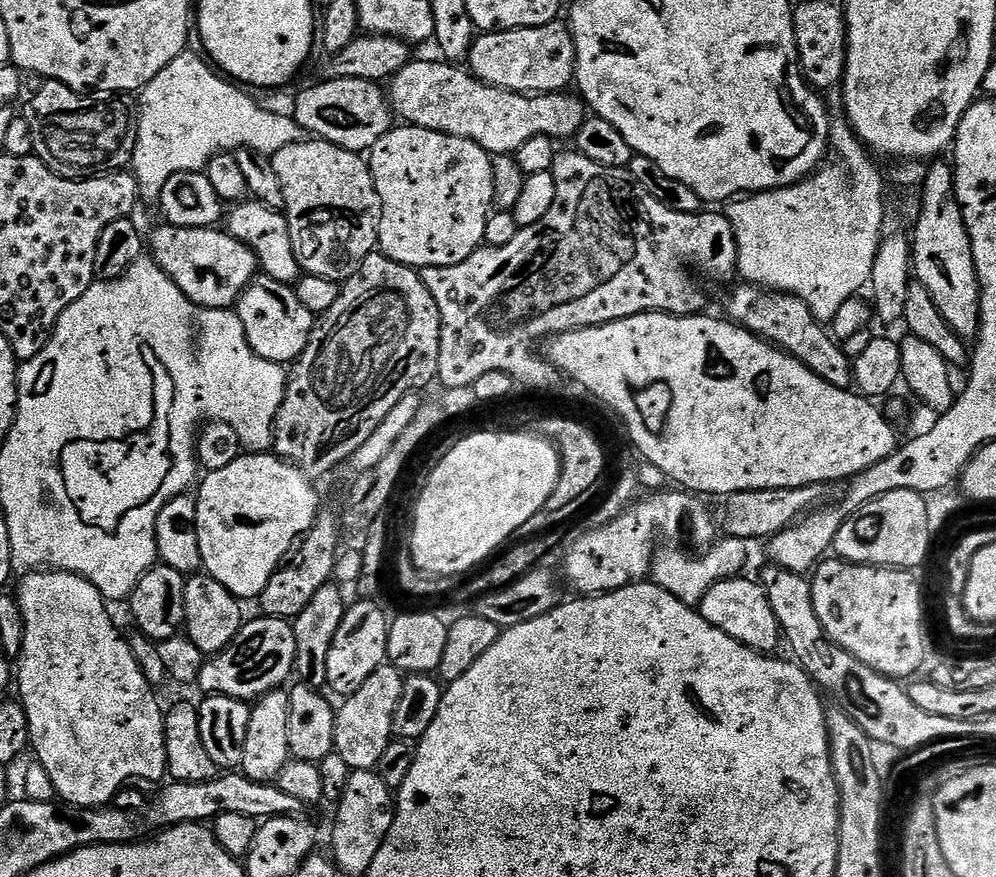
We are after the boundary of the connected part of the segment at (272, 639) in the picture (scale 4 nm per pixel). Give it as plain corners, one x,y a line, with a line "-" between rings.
260,614
257,617
257,620
249,619
240,625
240,632
233,638
230,647
205,659
198,681
201,693
255,702
266,693
285,687
288,675
292,676
295,669
293,625
273,616

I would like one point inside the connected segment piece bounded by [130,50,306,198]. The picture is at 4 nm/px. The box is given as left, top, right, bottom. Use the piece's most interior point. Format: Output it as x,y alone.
191,113

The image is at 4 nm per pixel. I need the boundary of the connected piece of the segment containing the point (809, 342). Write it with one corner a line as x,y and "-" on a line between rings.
747,282
741,285
741,288
734,289
728,296
727,319
798,358
810,370
814,370
818,378
830,382
830,386
846,389
853,387
853,361
843,347
829,335
825,325
813,318
806,302
802,302
797,296
789,296
786,292
761,290

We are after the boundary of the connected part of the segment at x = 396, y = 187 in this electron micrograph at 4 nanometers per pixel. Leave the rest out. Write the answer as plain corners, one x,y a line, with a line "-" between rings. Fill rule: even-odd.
396,126
391,132
378,138
370,149
370,167
376,193
380,199
380,231
378,233
378,248
385,256
394,262
402,262
406,266
423,270
425,268
437,268
438,266
454,266
458,262
466,262
470,254
474,254
477,248
484,244
486,234
486,222
494,205
494,170
492,169
492,156
482,146
475,144
473,140
467,140
461,136
448,136
445,132
435,132
429,128
414,128
411,126

